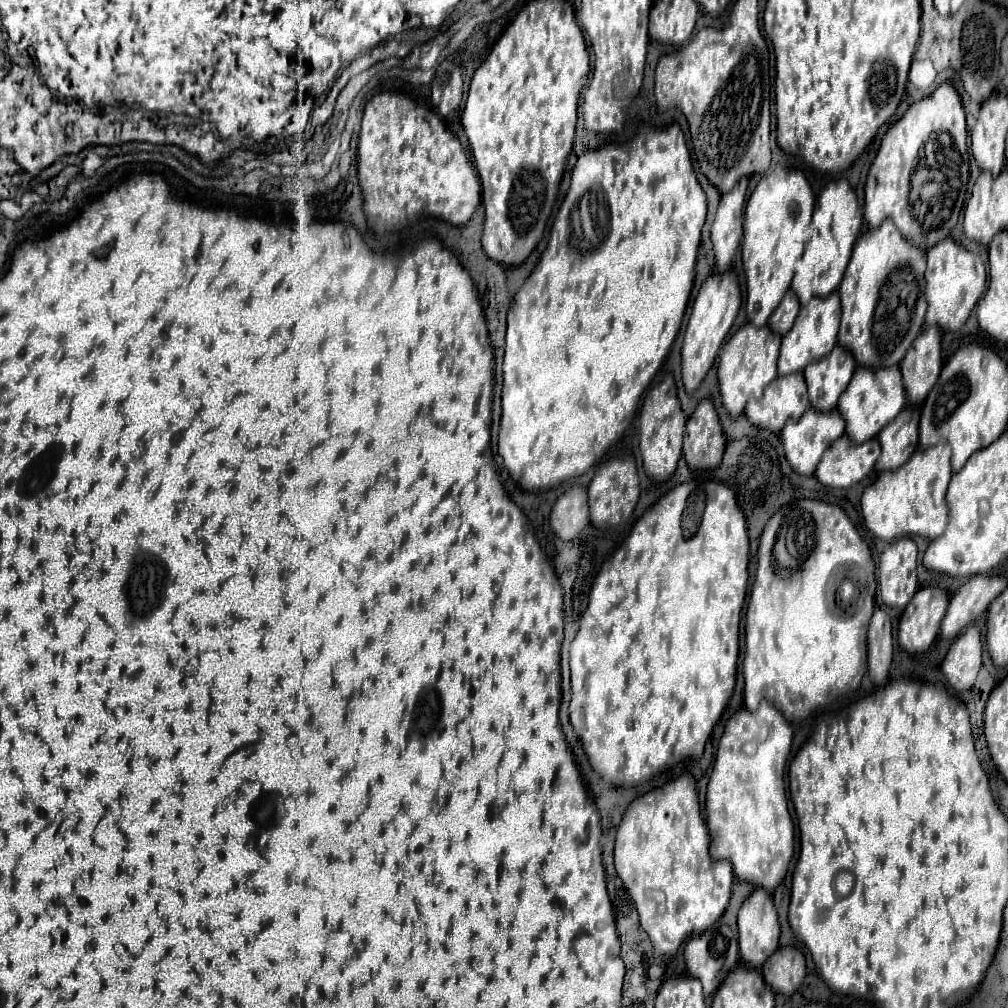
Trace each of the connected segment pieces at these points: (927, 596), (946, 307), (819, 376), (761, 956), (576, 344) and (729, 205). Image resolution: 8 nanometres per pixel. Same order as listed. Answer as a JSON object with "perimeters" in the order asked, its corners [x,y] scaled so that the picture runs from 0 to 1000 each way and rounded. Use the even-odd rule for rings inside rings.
{"perimeters":[[[[916,581],[900,599],[892,617],[892,641],[902,647],[918,647],[930,633],[939,607],[939,587],[930,581]]],[[[943,236],[926,244],[920,250],[920,270],[918,270],[918,298],[920,312],[918,323],[930,323],[936,329],[949,329],[961,317],[967,302],[979,288],[979,270],[975,258],[969,250],[957,248]]],[[[834,343],[826,345],[826,349],[818,353],[818,357],[803,361],[797,373],[801,379],[805,403],[813,409],[824,409],[830,403],[834,389],[838,389],[848,363],[850,361],[846,353]]],[[[749,883],[733,903],[733,942],[735,952],[747,962],[771,942],[773,938],[773,913],[765,889],[759,883]]],[[[666,123],[664,127],[636,127],[638,131],[634,131],[628,139],[624,139],[622,143],[602,143],[602,145],[596,145],[594,149],[584,149],[580,151],[574,159],[572,159],[572,165],[568,169],[568,175],[566,175],[566,185],[564,185],[564,190],[551,214],[551,220],[549,220],[549,226],[547,226],[547,236],[545,236],[545,242],[543,242],[543,248],[539,250],[535,262],[531,264],[529,272],[521,278],[519,286],[513,290],[507,306],[505,306],[505,312],[503,312],[503,341],[501,341],[501,359],[499,359],[499,413],[497,413],[497,427],[495,427],[495,450],[499,452],[499,458],[501,458],[501,464],[505,466],[507,474],[517,482],[521,484],[521,488],[531,488],[531,486],[541,486],[541,484],[551,484],[559,478],[563,478],[564,474],[570,474],[570,472],[576,472],[580,470],[590,458],[592,454],[598,454],[600,448],[618,433],[620,429],[620,423],[622,423],[622,415],[626,417],[632,403],[634,403],[634,397],[638,393],[638,389],[642,387],[642,383],[646,381],[646,377],[650,375],[650,371],[654,369],[660,353],[664,351],[666,347],[666,341],[676,325],[676,317],[678,317],[678,312],[680,312],[680,304],[682,304],[682,298],[684,298],[684,292],[686,292],[686,286],[688,286],[688,274],[689,274],[689,260],[691,260],[691,248],[693,248],[693,240],[695,240],[695,226],[699,222],[699,216],[701,216],[701,198],[699,198],[699,190],[695,188],[691,177],[689,177],[689,171],[688,171],[688,163],[686,163],[686,155],[684,155],[684,147],[682,147],[682,141],[680,141],[680,135],[676,131],[676,127],[672,123]],[[578,198],[584,198],[586,202],[586,208],[588,208],[588,214],[582,218],[582,216],[568,216],[568,210],[570,210],[570,202],[572,200],[578,200]]],[[[741,177],[721,192],[715,194],[707,224],[705,240],[709,254],[709,270],[721,270],[727,264],[727,256],[737,238],[737,208],[741,200]]]]}

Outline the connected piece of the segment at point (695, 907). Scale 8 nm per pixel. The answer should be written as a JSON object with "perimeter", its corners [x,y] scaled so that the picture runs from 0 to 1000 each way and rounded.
{"perimeter":[[[678,768],[672,774],[660,778],[658,782],[646,784],[624,798],[618,815],[612,823],[610,861],[632,899],[636,921],[642,925],[648,937],[648,944],[652,948],[670,946],[678,933],[682,933],[686,927],[697,927],[719,905],[725,889],[725,877],[729,871],[723,861],[723,855],[707,855],[707,851],[703,851],[703,823],[699,821],[699,815],[695,812],[689,774],[686,770]]]}

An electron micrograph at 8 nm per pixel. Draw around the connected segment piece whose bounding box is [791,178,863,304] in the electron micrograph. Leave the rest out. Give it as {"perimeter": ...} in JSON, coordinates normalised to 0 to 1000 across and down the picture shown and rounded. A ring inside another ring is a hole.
{"perimeter":[[[834,177],[820,183],[820,187],[811,196],[807,218],[805,218],[805,236],[799,244],[795,258],[791,260],[789,274],[785,280],[785,288],[791,292],[795,302],[801,302],[807,294],[822,294],[822,290],[828,290],[832,286],[840,262],[844,258],[854,222],[856,216],[852,210],[848,190],[844,188],[842,181]]]}

